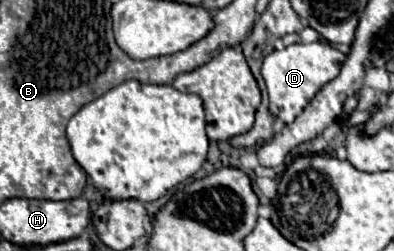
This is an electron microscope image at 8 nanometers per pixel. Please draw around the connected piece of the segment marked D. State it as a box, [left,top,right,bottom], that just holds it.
[261,42,347,122]

